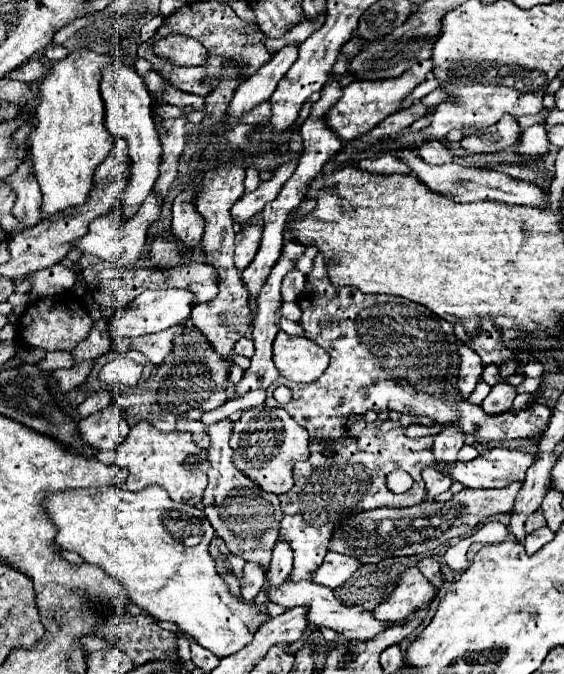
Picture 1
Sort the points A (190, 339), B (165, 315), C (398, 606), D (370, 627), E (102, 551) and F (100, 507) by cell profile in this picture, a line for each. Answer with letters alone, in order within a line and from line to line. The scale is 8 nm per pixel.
A
B
C
D
E F

